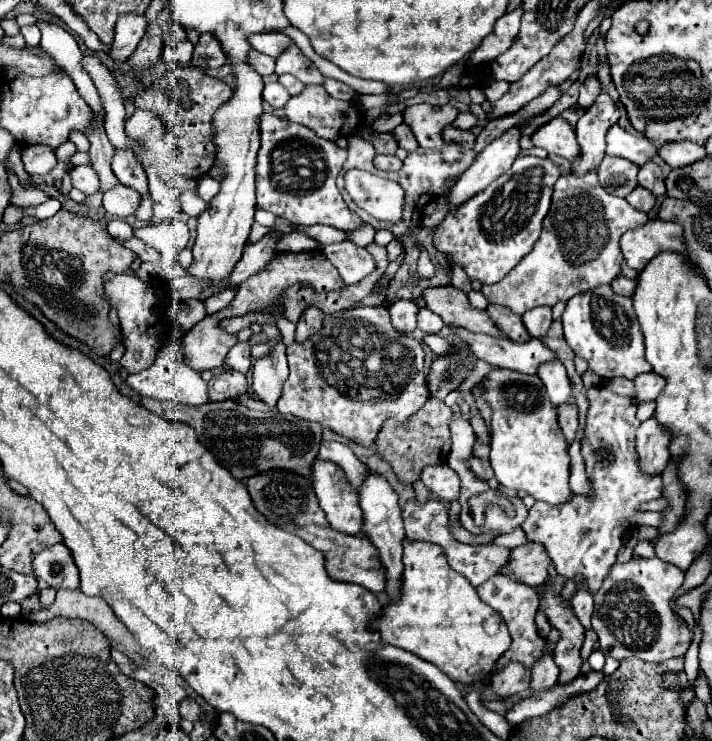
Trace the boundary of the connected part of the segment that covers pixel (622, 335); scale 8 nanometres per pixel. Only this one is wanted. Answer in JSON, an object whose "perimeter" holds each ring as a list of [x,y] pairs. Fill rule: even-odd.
{"perimeter":[[[609,285],[585,291],[583,295],[575,295],[567,301],[561,321],[567,345],[579,357],[587,359],[589,369],[599,377],[611,379],[621,375],[635,379],[639,373],[651,371],[651,365],[643,353],[643,335],[631,305],[631,297],[615,295]],[[597,311],[603,311],[603,315],[597,315]]]}

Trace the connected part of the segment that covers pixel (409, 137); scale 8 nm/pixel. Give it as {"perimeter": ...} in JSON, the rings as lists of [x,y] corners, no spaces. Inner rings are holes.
{"perimeter":[[[405,123],[397,125],[397,127],[393,129],[393,135],[395,135],[395,139],[397,139],[399,147],[403,147],[405,151],[413,151],[413,149],[417,147],[417,141],[415,141],[415,137],[413,137],[411,129],[409,129]]]}

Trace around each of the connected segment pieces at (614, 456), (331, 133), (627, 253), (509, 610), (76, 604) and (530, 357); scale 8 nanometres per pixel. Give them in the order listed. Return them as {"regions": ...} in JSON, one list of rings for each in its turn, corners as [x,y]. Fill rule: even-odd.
{"regions":[[[[601,385],[587,389],[587,401],[589,411],[581,439],[581,455],[585,459],[589,483],[593,485],[591,497],[571,495],[567,503],[553,507],[535,503],[529,509],[529,517],[521,525],[527,539],[545,545],[555,571],[567,579],[567,587],[563,587],[567,601],[571,595],[575,595],[575,587],[579,587],[575,581],[579,575],[583,577],[583,587],[591,587],[591,593],[599,591],[603,579],[615,563],[617,551],[623,545],[623,537],[633,527],[629,519],[639,513],[639,505],[655,501],[663,495],[661,475],[641,473],[639,467],[635,431],[641,421],[635,415],[635,401]]],[[[305,85],[305,91],[291,97],[285,105],[285,117],[313,129],[323,139],[339,139],[353,133],[361,115],[351,117],[353,109],[343,107],[341,99],[333,99],[323,85]]],[[[649,219],[643,227],[621,235],[621,251],[627,265],[635,271],[641,271],[661,251],[679,251],[687,255],[683,227],[661,219]]],[[[493,575],[491,579],[487,579],[487,583],[481,583],[477,587],[477,593],[481,595],[483,603],[487,603],[493,611],[497,611],[503,617],[503,621],[509,627],[511,639],[513,639],[507,653],[503,653],[503,657],[495,663],[495,671],[503,669],[503,665],[507,665],[507,663],[523,663],[523,667],[531,667],[541,657],[543,647],[545,647],[545,639],[539,635],[537,625],[535,625],[535,613],[539,609],[537,591],[533,587],[527,587],[527,585],[513,581],[511,577]]],[[[59,589],[57,597],[55,597],[55,603],[45,607],[43,611],[27,615],[27,621],[31,621],[31,623],[45,623],[47,619],[55,619],[55,617],[87,619],[99,631],[103,631],[107,637],[111,637],[117,643],[121,643],[127,651],[137,653],[135,641],[131,639],[131,635],[127,633],[123,623],[113,615],[113,611],[111,611],[111,607],[107,605],[105,599],[89,597],[89,595],[83,595],[81,591]]],[[[453,327],[461,341],[465,341],[477,355],[477,359],[487,361],[495,367],[507,367],[519,373],[537,373],[541,363],[555,361],[557,355],[543,347],[539,339],[529,339],[523,343],[515,343],[507,337],[493,335],[477,335],[469,333],[461,327]]]]}

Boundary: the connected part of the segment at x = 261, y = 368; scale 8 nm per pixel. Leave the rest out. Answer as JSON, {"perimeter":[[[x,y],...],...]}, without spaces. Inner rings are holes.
{"perimeter":[[[279,341],[269,357],[255,361],[253,365],[253,391],[255,395],[267,405],[275,407],[281,395],[283,381],[287,379],[287,357],[285,357],[285,345]]]}

